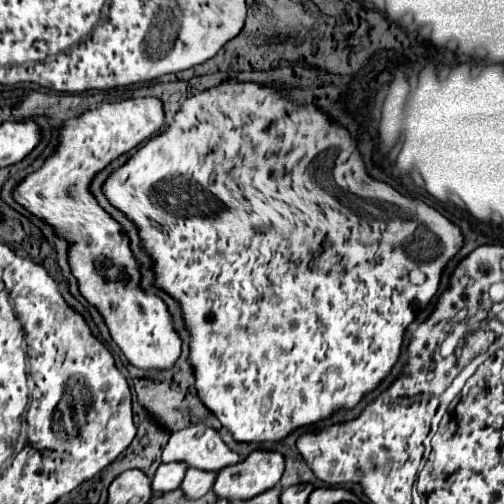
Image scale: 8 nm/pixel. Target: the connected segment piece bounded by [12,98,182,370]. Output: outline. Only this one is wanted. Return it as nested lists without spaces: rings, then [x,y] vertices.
[[[136,98],[136,100],[124,100],[124,102],[114,102],[114,104],[102,104],[98,108],[86,110],[84,114],[70,118],[62,124],[60,134],[58,134],[58,146],[54,152],[44,160],[44,164],[22,178],[16,188],[12,190],[12,198],[30,214],[36,218],[44,220],[48,226],[52,226],[54,234],[64,238],[68,242],[68,264],[72,276],[78,280],[78,290],[80,294],[100,312],[104,318],[112,340],[118,344],[118,348],[124,352],[128,362],[136,368],[166,368],[172,366],[182,348],[182,340],[178,334],[172,330],[170,314],[166,310],[166,304],[156,298],[154,294],[148,294],[140,288],[140,272],[138,272],[138,262],[132,258],[128,238],[122,234],[122,226],[112,220],[92,198],[88,192],[90,178],[108,166],[112,160],[116,160],[120,154],[136,148],[142,140],[150,138],[152,132],[160,130],[164,124],[164,110],[162,102],[156,98]]]

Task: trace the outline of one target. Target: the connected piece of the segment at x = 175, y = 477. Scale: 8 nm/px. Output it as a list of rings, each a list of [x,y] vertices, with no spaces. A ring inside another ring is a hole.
[[[182,462],[160,464],[152,478],[152,490],[154,492],[172,492],[182,484],[184,474],[186,474],[186,466],[182,466]]]

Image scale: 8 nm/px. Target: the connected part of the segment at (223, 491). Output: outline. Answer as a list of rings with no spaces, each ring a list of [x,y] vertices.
[[[254,450],[246,460],[218,472],[214,494],[226,500],[250,500],[276,486],[284,472],[284,458],[278,452]]]

